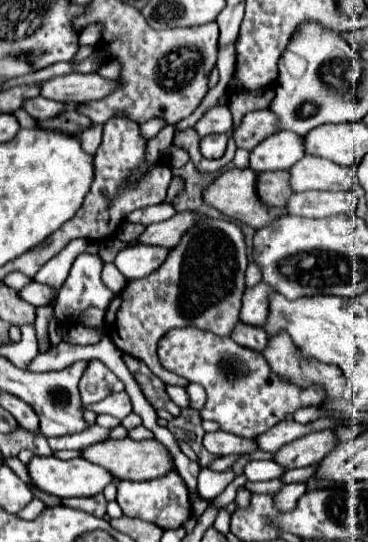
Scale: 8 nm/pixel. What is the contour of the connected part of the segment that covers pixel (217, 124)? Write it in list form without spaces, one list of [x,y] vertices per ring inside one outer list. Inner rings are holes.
[[[215,105],[203,113],[203,117],[193,125],[199,137],[211,133],[229,133],[233,127],[233,117],[227,105]]]

